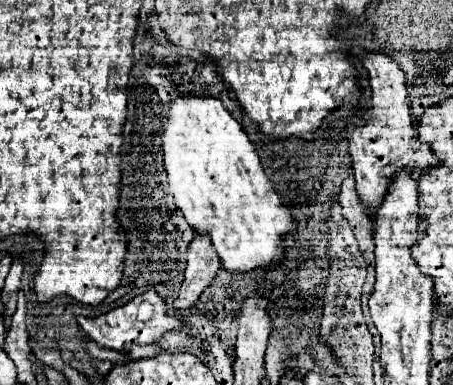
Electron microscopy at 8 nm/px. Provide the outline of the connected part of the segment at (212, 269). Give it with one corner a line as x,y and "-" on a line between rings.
195,233
193,241
187,249
187,267
185,281
175,299
175,309
189,309
201,297
203,289
211,283
219,269
219,257
211,245
211,237
207,233

